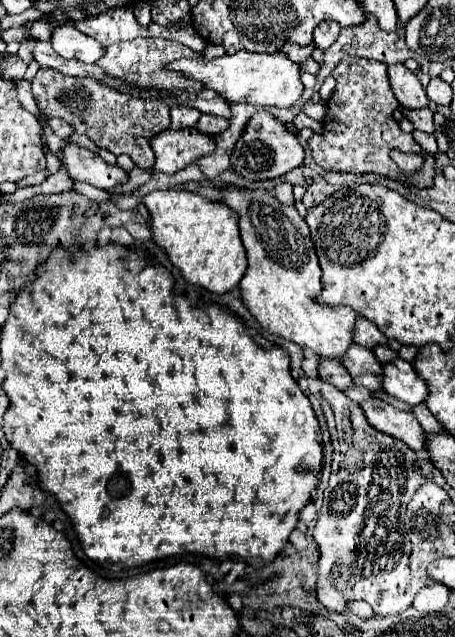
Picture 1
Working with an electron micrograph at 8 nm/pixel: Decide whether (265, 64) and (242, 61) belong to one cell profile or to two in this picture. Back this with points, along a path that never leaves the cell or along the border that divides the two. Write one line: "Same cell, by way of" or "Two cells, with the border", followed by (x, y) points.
Same cell, by way of (254, 64)

